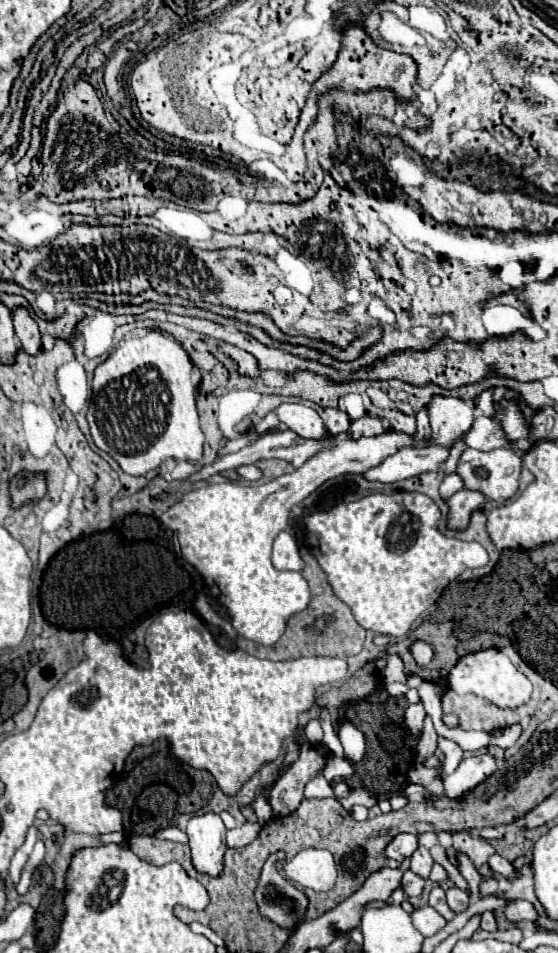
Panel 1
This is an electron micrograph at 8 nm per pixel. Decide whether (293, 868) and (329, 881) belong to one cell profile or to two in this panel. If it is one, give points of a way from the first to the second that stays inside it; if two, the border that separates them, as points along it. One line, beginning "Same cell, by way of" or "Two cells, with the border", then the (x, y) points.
Same cell, by way of (312, 868)

